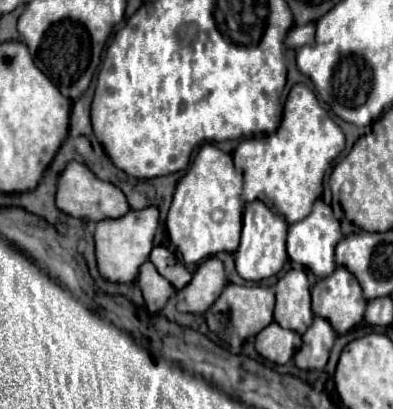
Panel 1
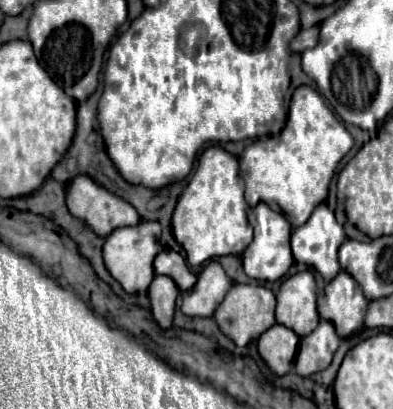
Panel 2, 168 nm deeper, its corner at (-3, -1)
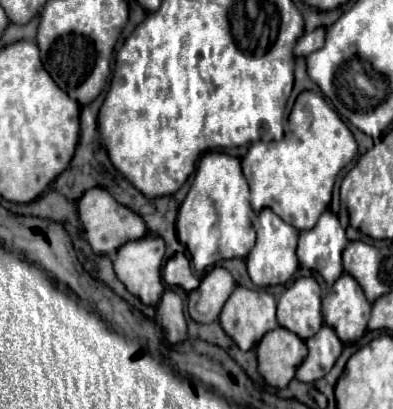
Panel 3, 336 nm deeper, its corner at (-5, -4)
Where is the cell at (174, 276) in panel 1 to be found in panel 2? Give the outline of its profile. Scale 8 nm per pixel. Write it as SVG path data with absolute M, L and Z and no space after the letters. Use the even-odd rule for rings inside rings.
M163 249L163 251L155 257L155 263L153 263L153 265L155 265L155 273L171 277L181 291L191 289L191 287L195 285L195 281L197 281L197 277L189 271L185 259L183 259L177 251Z

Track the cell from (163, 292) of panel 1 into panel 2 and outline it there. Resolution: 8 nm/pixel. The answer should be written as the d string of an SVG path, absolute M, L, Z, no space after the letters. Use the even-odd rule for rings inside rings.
M155 275L149 287L149 301L151 301L153 317L161 329L169 329L173 325L177 295L179 295L179 289L171 277Z

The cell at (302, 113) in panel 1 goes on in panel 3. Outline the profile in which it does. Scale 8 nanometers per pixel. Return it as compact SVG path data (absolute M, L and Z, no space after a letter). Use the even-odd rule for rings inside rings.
M301 92L288 117L283 140L255 142L241 158L243 174L255 212L271 208L297 230L313 228L321 212L331 202L331 192L339 170L357 154L357 142L345 122L329 108L323 96Z

